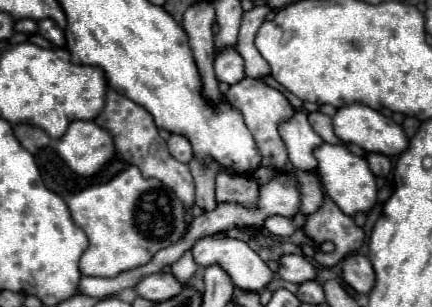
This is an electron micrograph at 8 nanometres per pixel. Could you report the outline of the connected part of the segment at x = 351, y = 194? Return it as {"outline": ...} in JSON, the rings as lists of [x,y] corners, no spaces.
{"outline":[[[327,143],[315,149],[315,159],[319,161],[319,175],[323,179],[327,195],[331,195],[331,199],[339,205],[339,209],[345,215],[353,217],[355,213],[369,211],[375,205],[375,199],[377,199],[375,175],[369,171],[369,165],[365,159],[353,155],[343,145],[327,145]]]}

